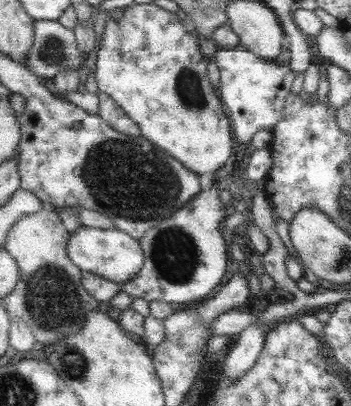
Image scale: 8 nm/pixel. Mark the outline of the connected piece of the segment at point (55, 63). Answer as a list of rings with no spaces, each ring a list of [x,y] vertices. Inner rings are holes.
[[[36,20],[35,42],[24,64],[41,78],[52,79],[70,68],[78,72],[86,70],[86,56],[79,48],[72,28],[66,28],[58,21]]]

